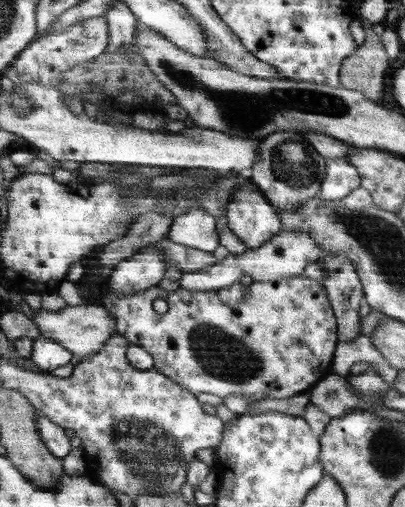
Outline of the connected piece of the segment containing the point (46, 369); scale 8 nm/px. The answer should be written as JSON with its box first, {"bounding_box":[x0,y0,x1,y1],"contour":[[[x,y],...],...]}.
{"bounding_box":[31,336,72,373],"contour":[[[42,336],[35,340],[31,360],[43,373],[51,373],[56,367],[68,365],[72,361],[72,356],[65,346]]]}

